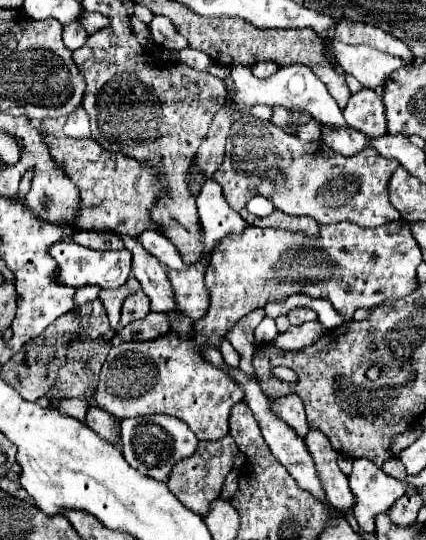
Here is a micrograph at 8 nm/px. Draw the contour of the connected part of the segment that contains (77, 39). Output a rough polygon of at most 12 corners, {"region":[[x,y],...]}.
{"region":[[78,21],[64,27],[64,45],[70,51],[82,47],[86,29]]}

